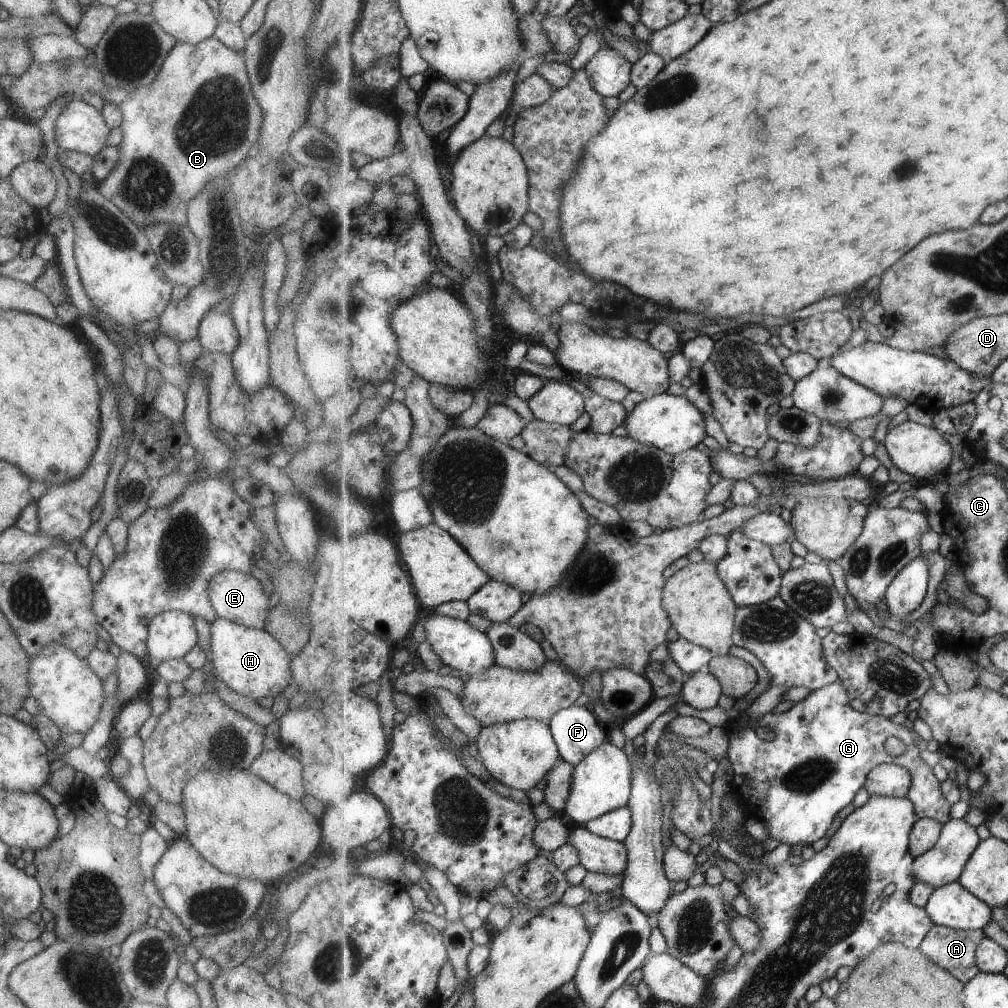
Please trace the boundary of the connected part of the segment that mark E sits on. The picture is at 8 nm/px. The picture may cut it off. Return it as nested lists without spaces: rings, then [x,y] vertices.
[[[241,571],[215,573],[208,580],[208,597],[218,617],[252,629],[265,630],[269,609],[268,596],[252,574],[245,574]]]

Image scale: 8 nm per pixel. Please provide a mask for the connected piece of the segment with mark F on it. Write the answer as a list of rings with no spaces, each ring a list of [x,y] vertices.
[[[591,705],[563,709],[550,723],[561,758],[574,766],[608,740],[607,731],[595,718]]]

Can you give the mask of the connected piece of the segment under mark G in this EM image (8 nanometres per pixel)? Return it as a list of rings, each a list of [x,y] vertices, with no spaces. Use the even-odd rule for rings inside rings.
[[[841,680],[812,691],[805,700],[795,703],[784,713],[767,713],[757,724],[771,729],[776,734],[775,738],[766,741],[759,736],[756,727],[751,726],[746,730],[743,728],[743,731],[729,739],[729,761],[734,770],[734,780],[737,780],[737,785],[747,794],[745,798],[749,798],[749,802],[757,802],[757,808],[763,810],[761,816],[765,820],[762,821],[767,825],[770,837],[779,840],[780,843],[813,846],[819,838],[823,838],[829,832],[835,816],[847,804],[853,802],[855,794],[865,787],[865,780],[870,772],[881,763],[895,763],[911,771],[912,785],[906,797],[911,799],[920,818],[935,819],[942,825],[952,819],[952,804],[947,800],[945,793],[941,792],[942,782],[935,776],[933,767],[921,758],[921,750],[915,742],[918,737],[916,731],[893,724],[889,717],[858,711],[852,706],[850,694]],[[889,736],[896,736],[906,744],[907,749],[902,755],[894,757],[885,750],[885,742]]]

